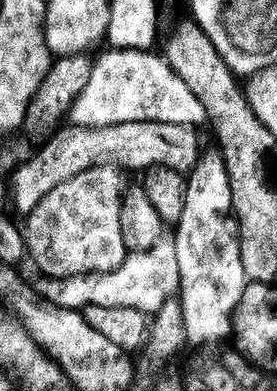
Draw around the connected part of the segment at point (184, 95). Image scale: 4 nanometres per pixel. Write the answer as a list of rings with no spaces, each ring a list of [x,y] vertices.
[[[118,47],[112,48],[113,51],[105,52],[99,59],[95,59],[93,63],[93,69],[91,71],[91,78],[85,89],[81,92],[78,98],[75,100],[71,110],[70,118],[73,117],[72,121],[78,128],[81,129],[96,129],[99,131],[108,130],[107,127],[126,127],[129,124],[135,122],[159,122],[163,124],[177,124],[177,125],[186,125],[188,127],[196,127],[195,125],[201,124],[203,121],[206,122],[207,116],[204,109],[203,103],[199,98],[189,89],[185,81],[182,81],[181,77],[170,67],[168,61],[164,59],[160,54],[155,55],[156,53],[148,50],[137,50],[137,49],[120,49]]]

